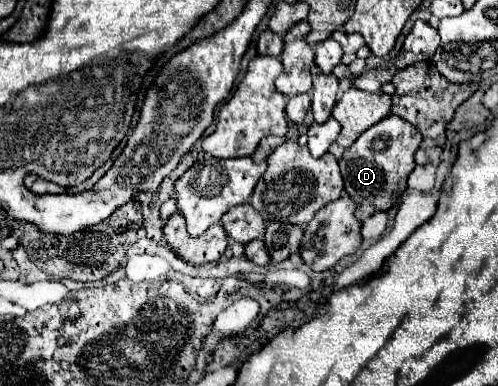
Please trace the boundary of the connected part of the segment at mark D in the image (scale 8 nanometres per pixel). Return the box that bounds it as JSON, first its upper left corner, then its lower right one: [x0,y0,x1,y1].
[339,114,421,220]

